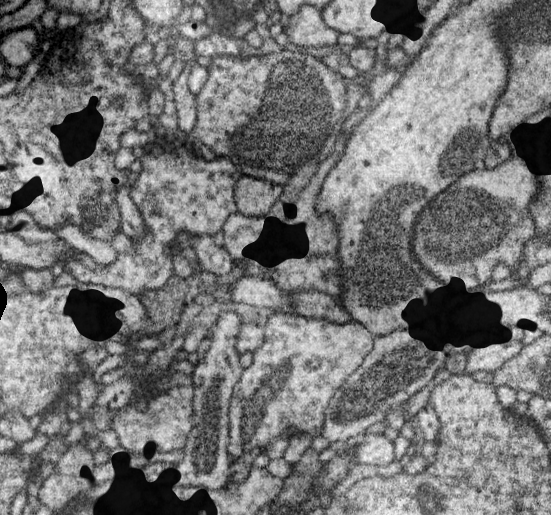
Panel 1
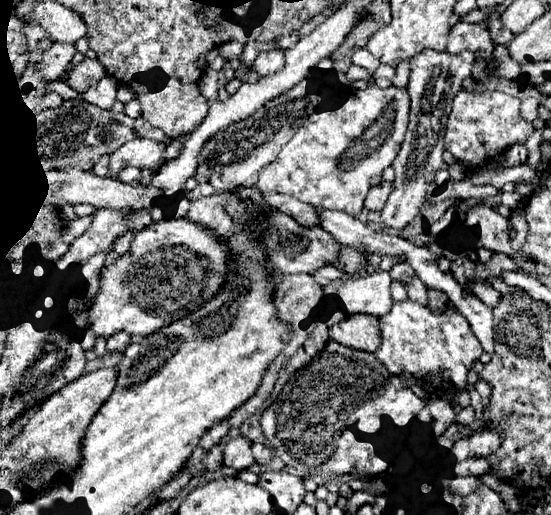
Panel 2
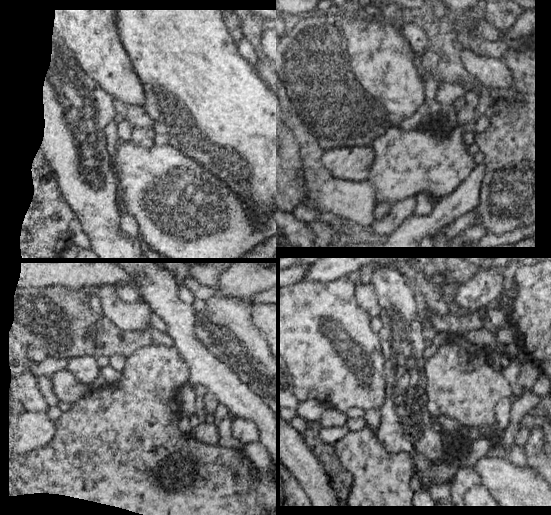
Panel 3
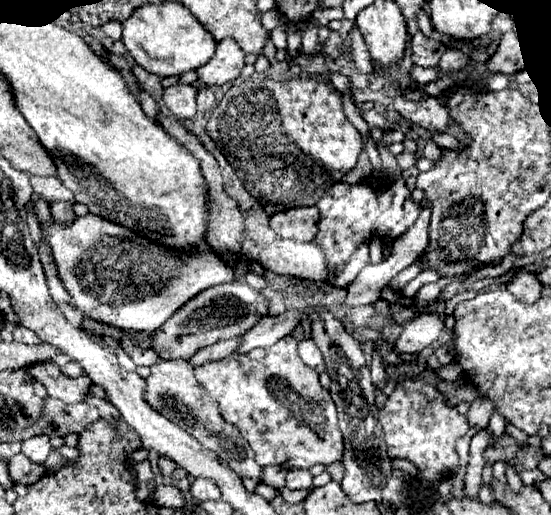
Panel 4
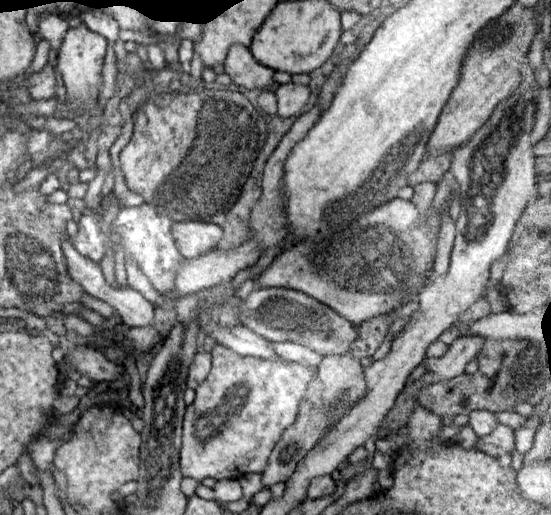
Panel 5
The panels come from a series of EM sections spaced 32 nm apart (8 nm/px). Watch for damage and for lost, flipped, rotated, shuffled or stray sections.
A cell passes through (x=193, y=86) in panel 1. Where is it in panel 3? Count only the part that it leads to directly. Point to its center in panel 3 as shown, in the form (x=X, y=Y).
(x=418, y=42)

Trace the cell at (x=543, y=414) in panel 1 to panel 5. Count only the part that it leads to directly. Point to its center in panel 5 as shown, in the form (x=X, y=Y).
(x=483, y=422)

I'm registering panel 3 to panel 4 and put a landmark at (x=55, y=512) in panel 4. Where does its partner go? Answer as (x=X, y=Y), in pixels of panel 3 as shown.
(x=94, y=431)

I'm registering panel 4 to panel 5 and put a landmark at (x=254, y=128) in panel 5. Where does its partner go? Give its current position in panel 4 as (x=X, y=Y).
(x=222, y=124)

